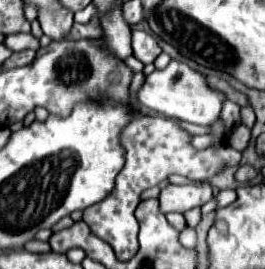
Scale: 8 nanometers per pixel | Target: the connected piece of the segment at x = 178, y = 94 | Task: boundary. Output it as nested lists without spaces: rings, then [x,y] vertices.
[[[172,60],[164,70],[154,70],[150,76],[146,76],[146,84],[136,94],[136,98],[142,106],[162,116],[184,120],[190,124],[200,124],[200,126],[214,124],[220,118],[220,110],[226,100],[226,96],[220,90],[212,88],[206,82],[206,76],[202,76],[200,72],[192,70],[188,64],[178,60]]]

